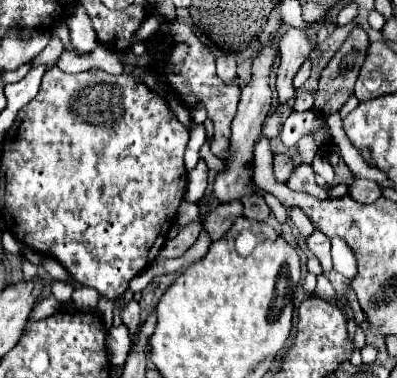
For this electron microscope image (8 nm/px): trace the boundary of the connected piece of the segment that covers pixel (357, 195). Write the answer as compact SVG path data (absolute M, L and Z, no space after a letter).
M353 179L351 187L349 187L349 195L357 203L365 205L365 203L373 203L377 197L381 197L381 187L367 179Z

